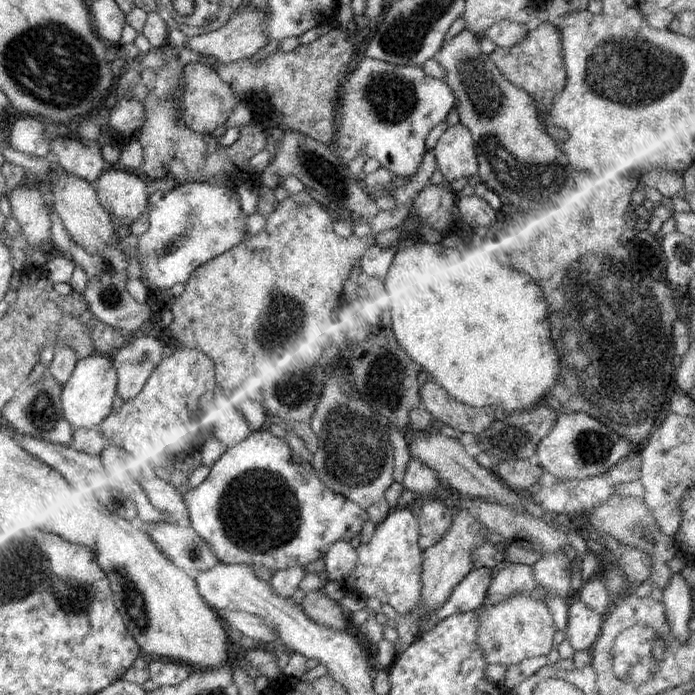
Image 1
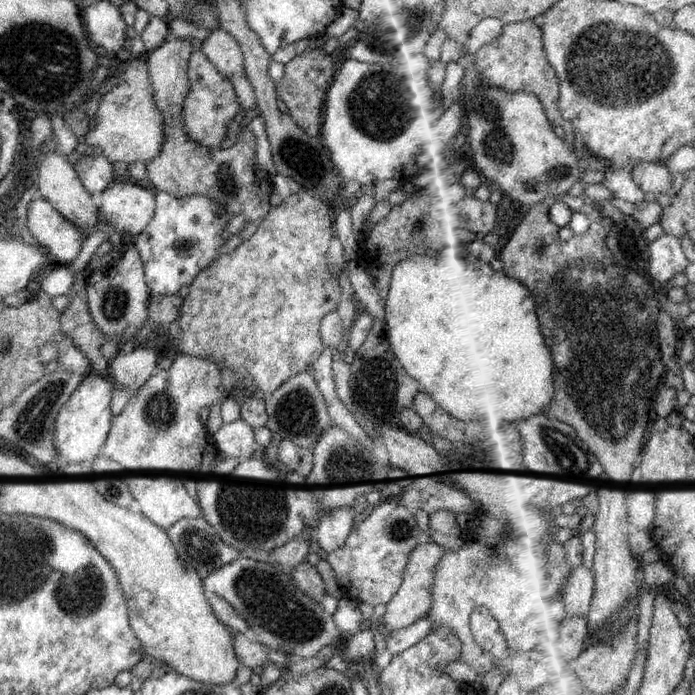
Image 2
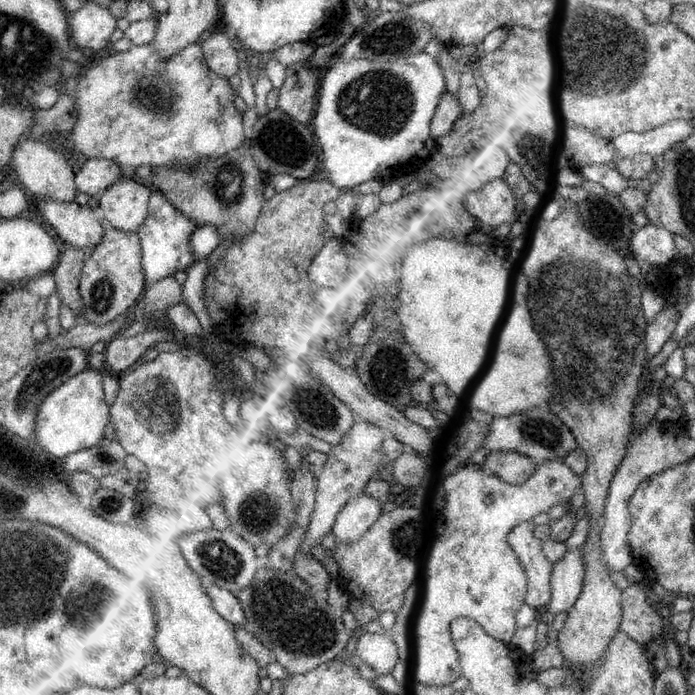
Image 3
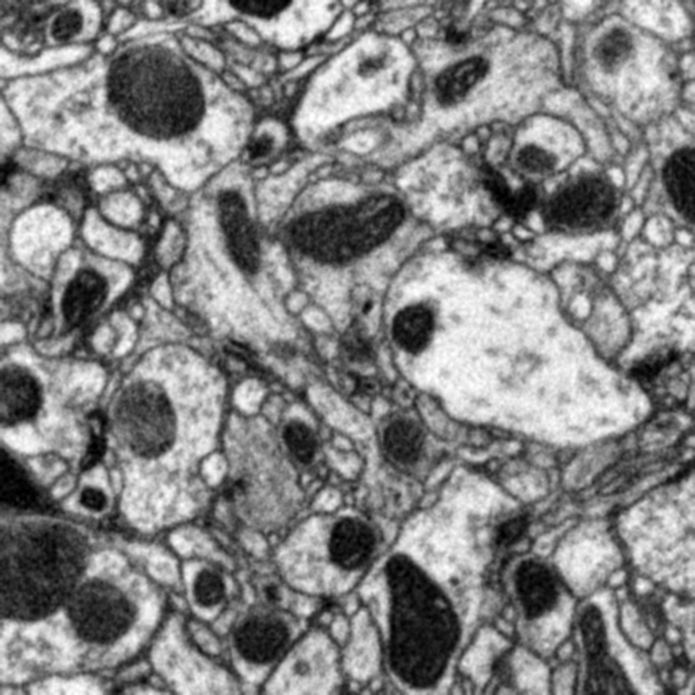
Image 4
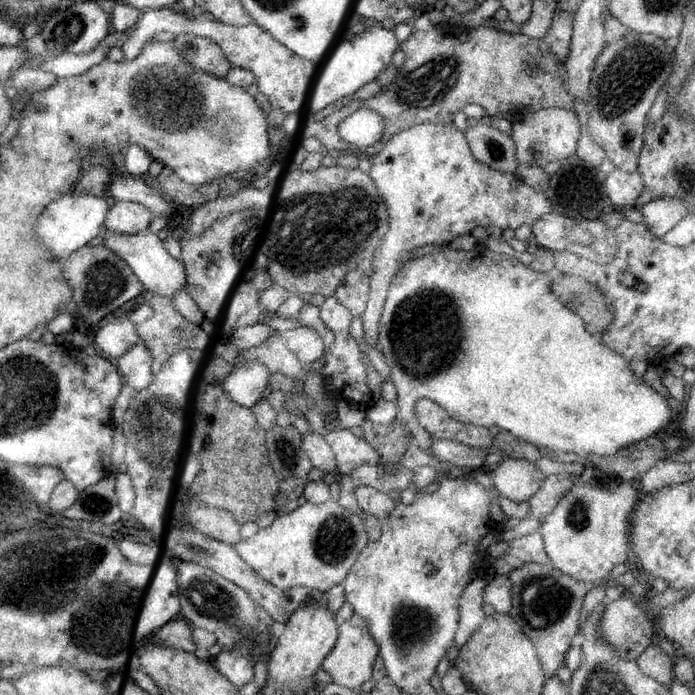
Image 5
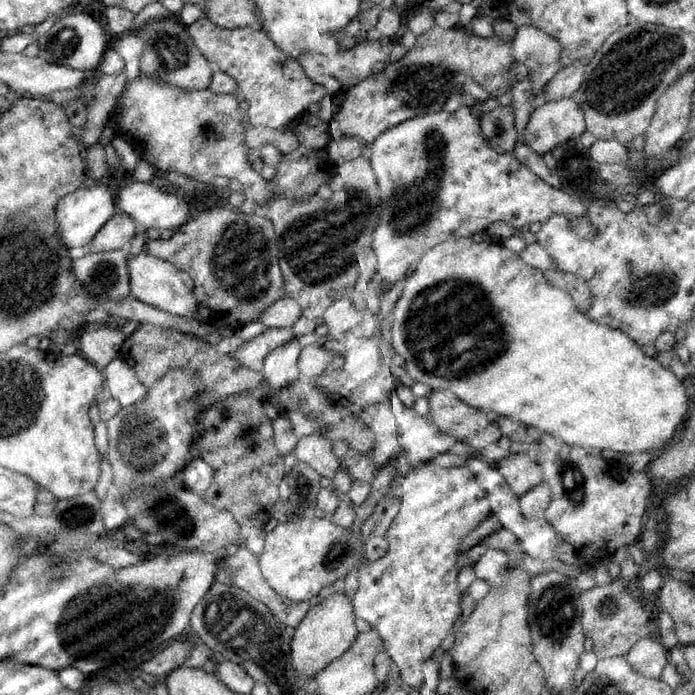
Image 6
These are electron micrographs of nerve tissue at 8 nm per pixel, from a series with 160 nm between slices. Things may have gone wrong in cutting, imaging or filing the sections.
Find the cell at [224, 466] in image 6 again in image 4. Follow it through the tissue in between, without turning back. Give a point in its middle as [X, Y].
[265, 484]

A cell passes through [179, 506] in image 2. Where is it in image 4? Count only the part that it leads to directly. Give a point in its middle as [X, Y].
[188, 541]

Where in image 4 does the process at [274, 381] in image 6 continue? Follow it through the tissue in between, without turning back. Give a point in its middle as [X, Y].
[249, 397]

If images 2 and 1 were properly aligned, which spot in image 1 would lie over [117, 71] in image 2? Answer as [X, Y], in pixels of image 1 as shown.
[112, 64]

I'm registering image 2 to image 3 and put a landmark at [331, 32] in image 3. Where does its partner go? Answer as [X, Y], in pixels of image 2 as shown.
[325, 33]

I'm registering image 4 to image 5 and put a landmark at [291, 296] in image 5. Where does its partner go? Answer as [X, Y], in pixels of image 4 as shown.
[303, 300]

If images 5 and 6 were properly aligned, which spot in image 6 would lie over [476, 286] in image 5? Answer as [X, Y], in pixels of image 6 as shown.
[481, 278]

